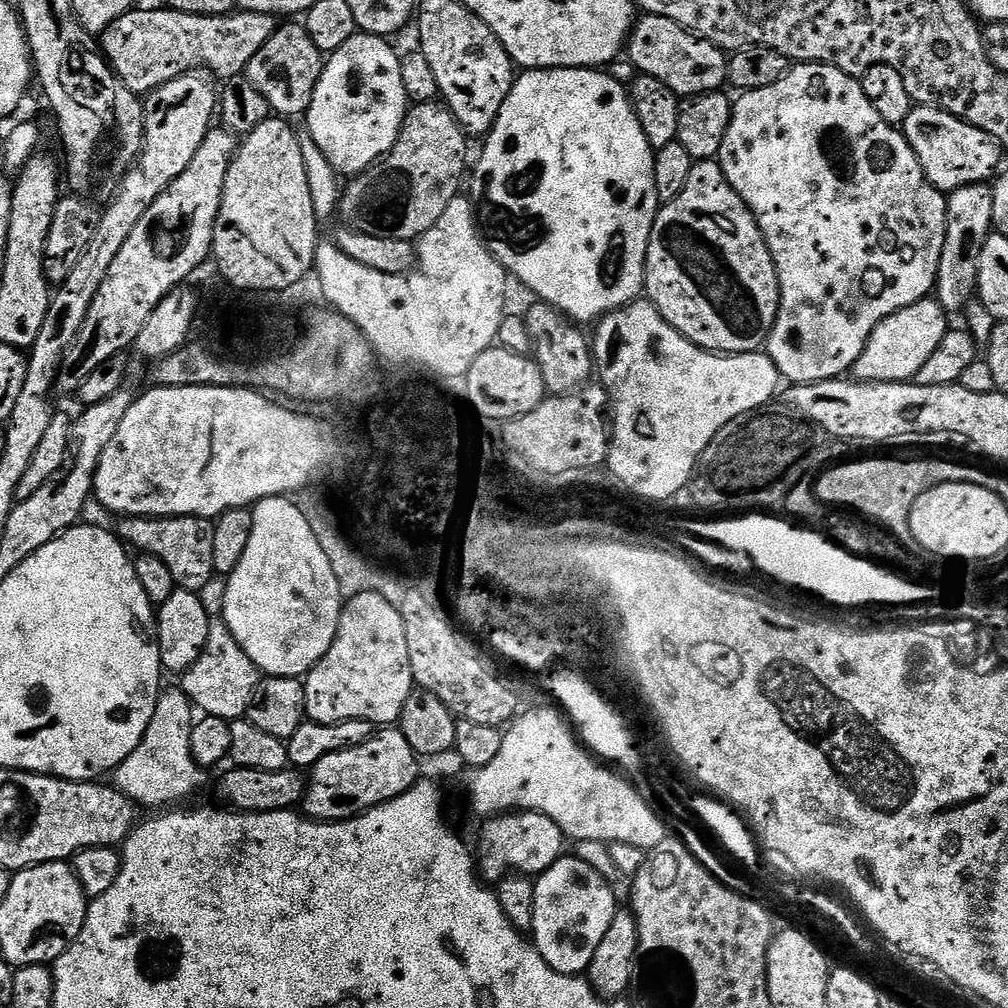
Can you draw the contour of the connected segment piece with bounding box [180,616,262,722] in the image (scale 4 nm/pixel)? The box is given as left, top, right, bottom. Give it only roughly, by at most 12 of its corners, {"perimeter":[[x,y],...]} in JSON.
{"perimeter":[[214,616],[180,687],[201,713],[247,713],[262,674]]}

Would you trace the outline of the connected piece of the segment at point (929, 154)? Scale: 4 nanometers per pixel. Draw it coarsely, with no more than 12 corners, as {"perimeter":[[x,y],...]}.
{"perimeter":[[928,104],[902,131],[926,178],[947,194],[991,181],[993,136]]}

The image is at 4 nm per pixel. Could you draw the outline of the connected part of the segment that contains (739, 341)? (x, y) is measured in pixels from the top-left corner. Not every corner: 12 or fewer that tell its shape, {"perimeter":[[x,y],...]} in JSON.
{"perimeter":[[716,160],[656,213],[644,292],[708,352],[759,352],[780,283]]}

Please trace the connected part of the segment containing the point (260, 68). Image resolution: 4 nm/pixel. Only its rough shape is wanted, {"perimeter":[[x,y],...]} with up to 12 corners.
{"perimeter":[[284,22],[243,75],[277,117],[303,117],[325,63]]}

